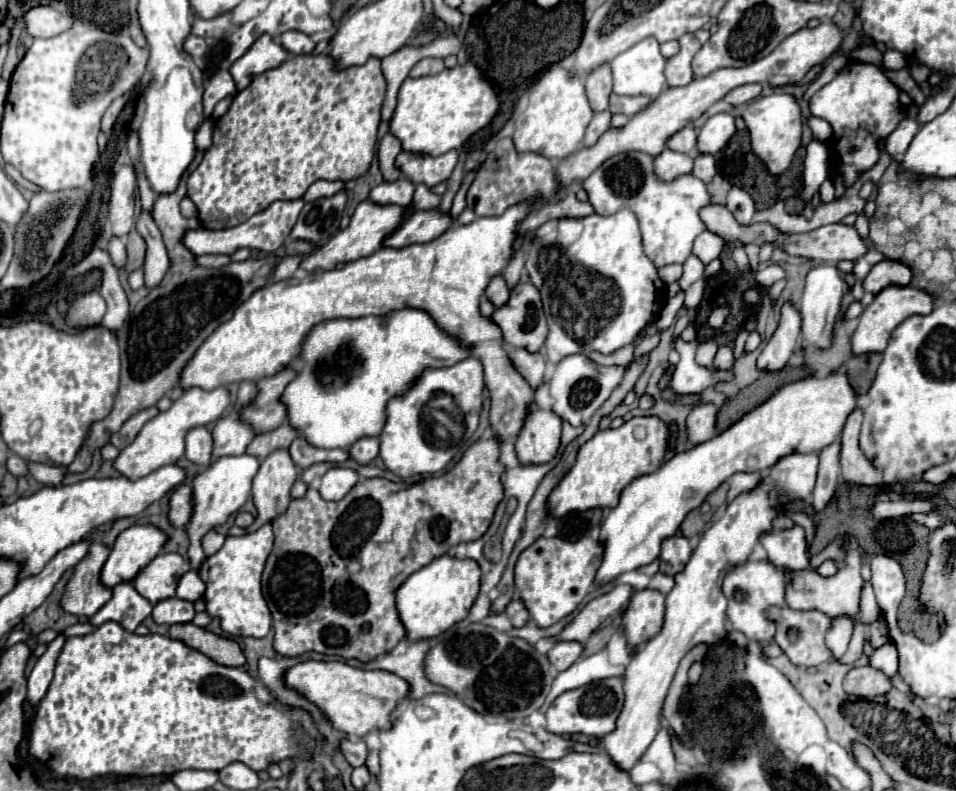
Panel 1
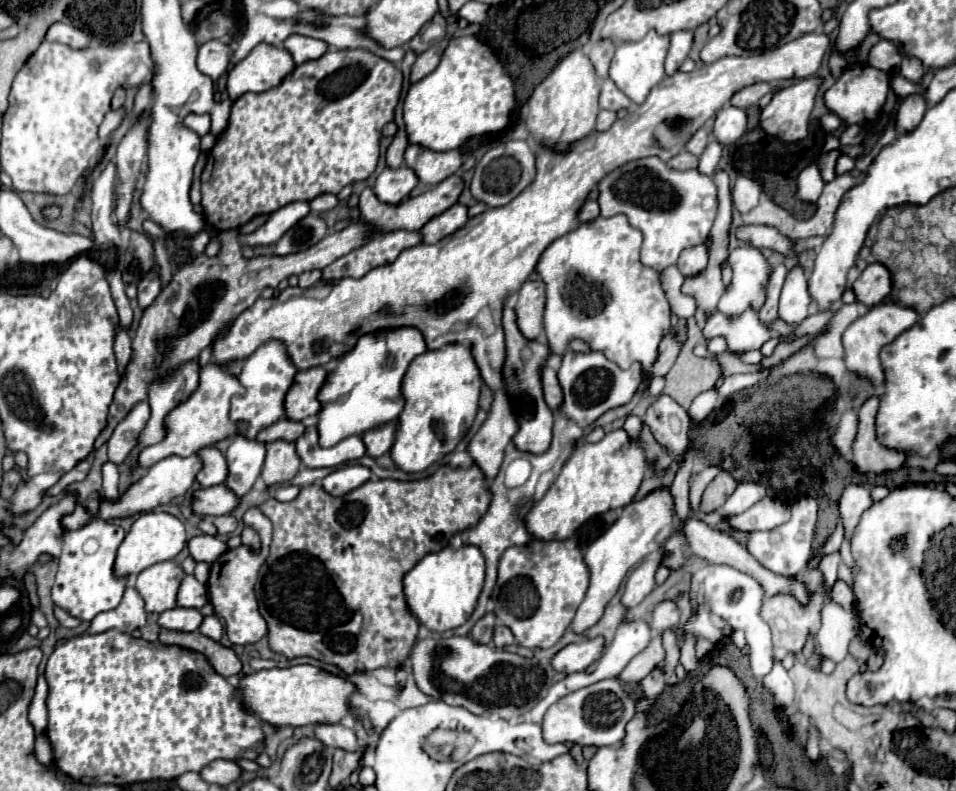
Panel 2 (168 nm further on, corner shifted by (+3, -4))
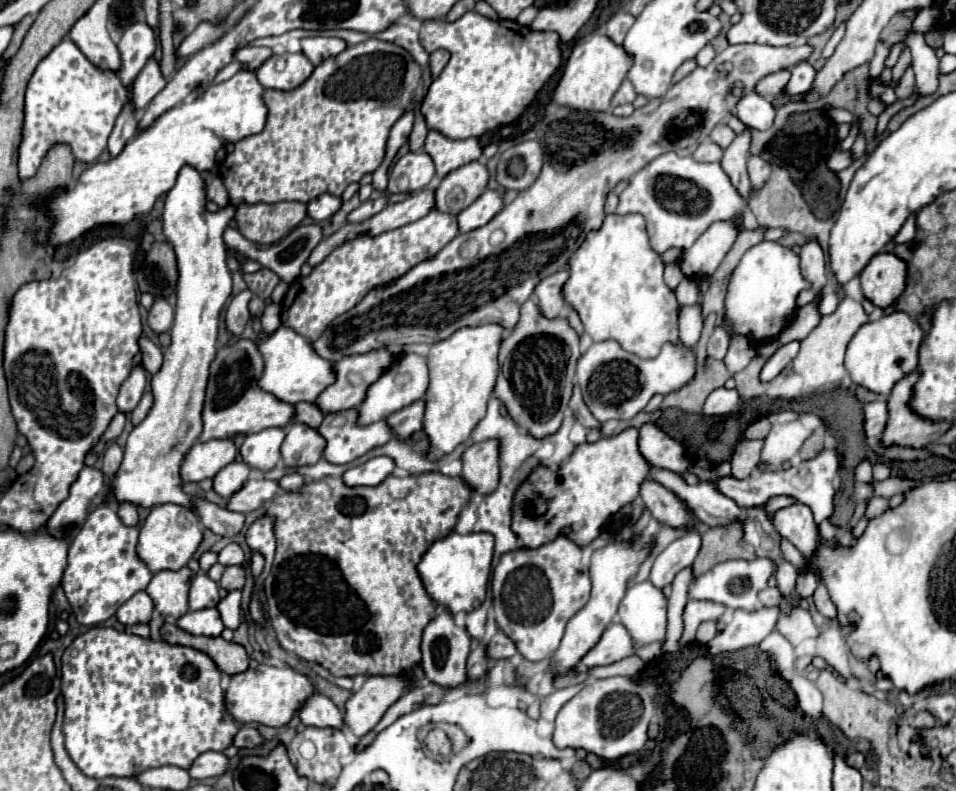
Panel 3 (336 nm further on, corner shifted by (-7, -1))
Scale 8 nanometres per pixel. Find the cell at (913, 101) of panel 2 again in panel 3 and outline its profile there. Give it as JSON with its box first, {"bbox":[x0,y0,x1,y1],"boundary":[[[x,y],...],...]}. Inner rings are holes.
{"bbox":[904,35,938,97],"boundary":[[[908,35],[904,45],[912,51],[912,69],[916,73],[916,93],[920,97],[934,95],[938,89],[938,57],[932,47],[926,45],[924,35]]]}

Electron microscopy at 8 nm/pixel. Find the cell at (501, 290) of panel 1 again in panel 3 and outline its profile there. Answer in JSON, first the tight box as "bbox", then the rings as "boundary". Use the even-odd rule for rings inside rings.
{"bbox":[496,297,580,439],"boundary":[[[534,297],[522,305],[518,325],[502,341],[496,397],[508,407],[516,425],[524,427],[534,439],[554,435],[562,423],[574,385],[576,359],[580,357],[578,341],[566,319],[546,319],[538,311]]]}

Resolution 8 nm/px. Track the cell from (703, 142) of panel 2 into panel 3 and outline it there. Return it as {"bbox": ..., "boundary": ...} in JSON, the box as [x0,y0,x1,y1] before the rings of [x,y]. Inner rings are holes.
{"bbox":[710,125,736,149],"boundary":[[[716,125],[716,127],[712,129],[712,133],[710,133],[710,139],[712,139],[718,147],[722,147],[722,149],[726,149],[726,147],[732,143],[734,137],[736,137],[736,135],[734,135],[734,131],[732,131],[728,125]]]}

